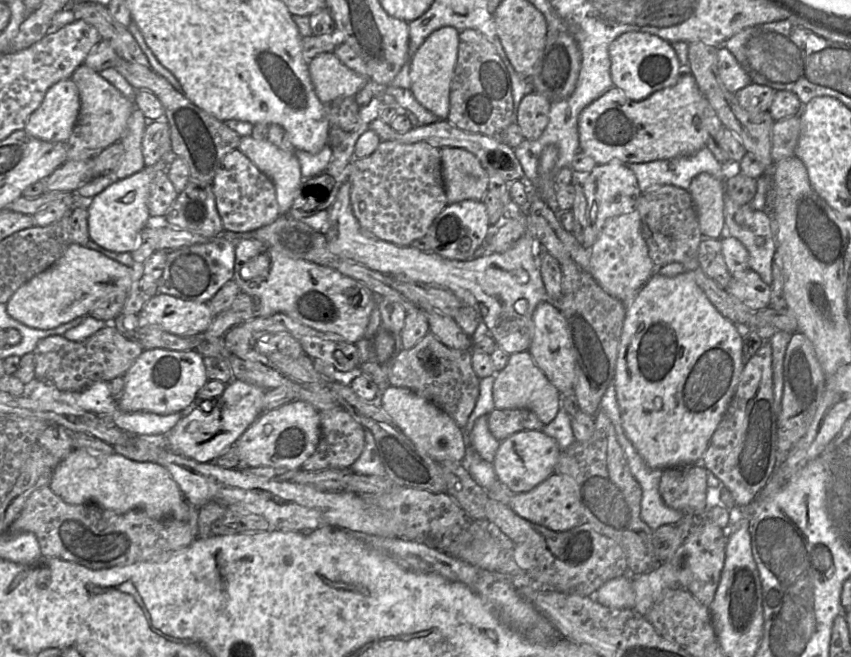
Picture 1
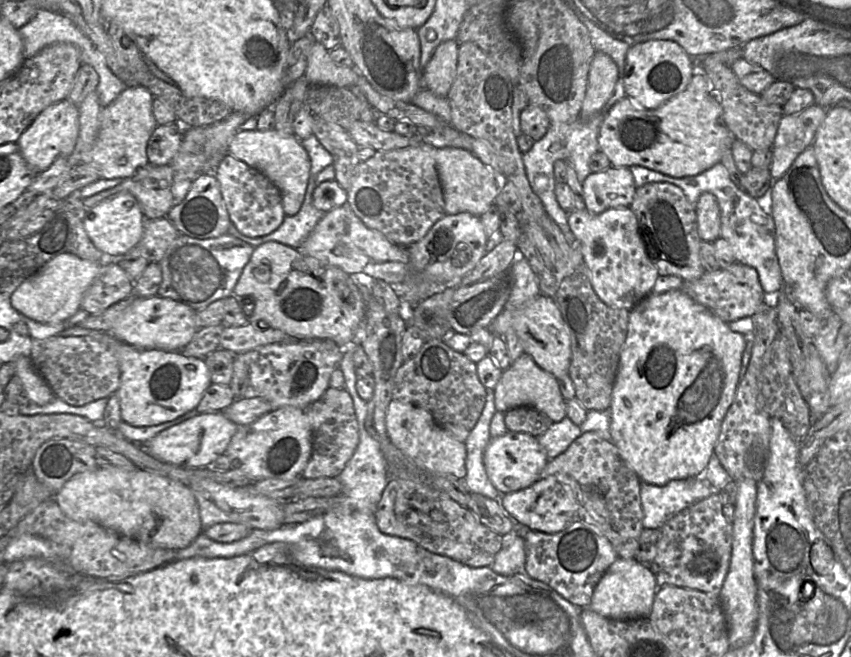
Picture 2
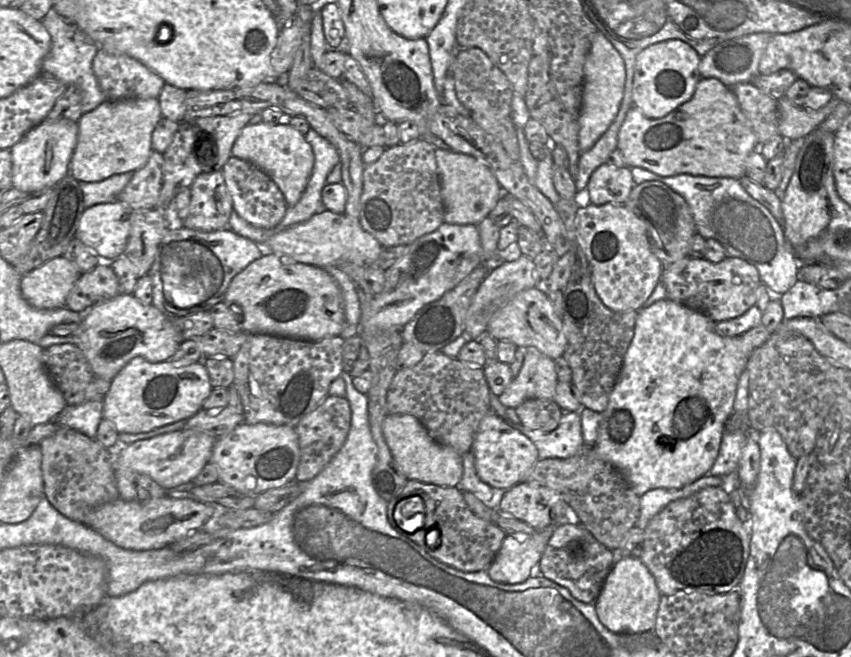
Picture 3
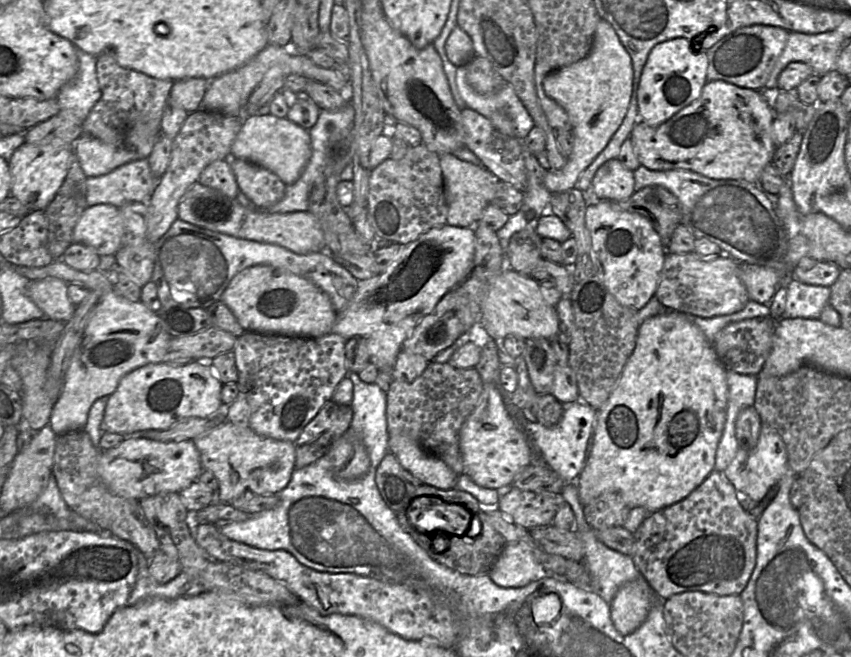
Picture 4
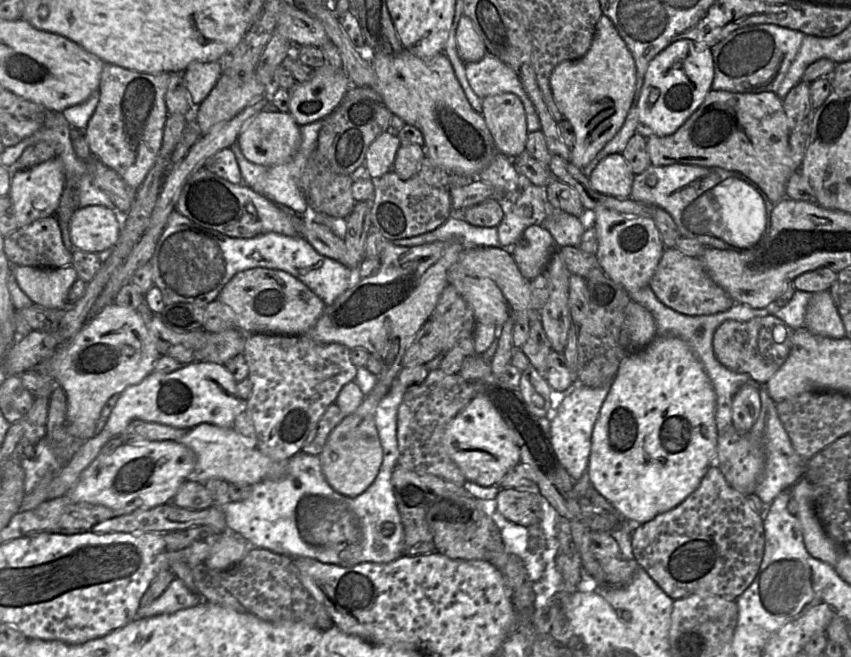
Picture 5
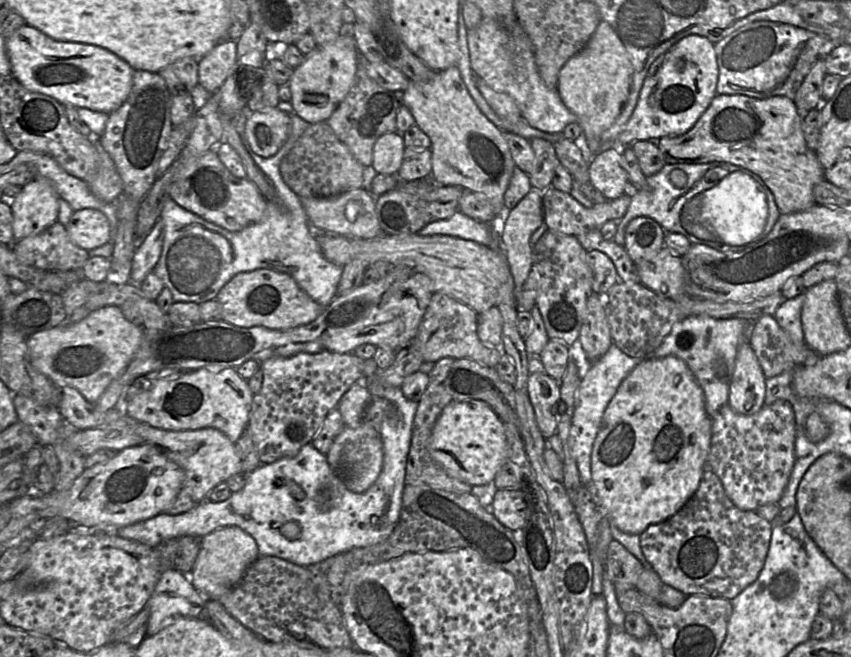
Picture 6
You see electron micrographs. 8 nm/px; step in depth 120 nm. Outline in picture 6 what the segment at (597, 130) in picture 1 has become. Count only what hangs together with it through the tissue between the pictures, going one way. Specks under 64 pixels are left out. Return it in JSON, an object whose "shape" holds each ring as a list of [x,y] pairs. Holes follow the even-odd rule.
{"shape":[[[717,94],[689,131],[680,136],[662,137],[657,141],[657,146],[668,164],[721,162],[750,170],[760,176],[771,190],[781,214],[791,214],[807,210],[816,204],[813,189],[825,179],[816,151],[810,149],[805,141],[802,119],[794,101],[787,96],[759,99],[741,94]]]}

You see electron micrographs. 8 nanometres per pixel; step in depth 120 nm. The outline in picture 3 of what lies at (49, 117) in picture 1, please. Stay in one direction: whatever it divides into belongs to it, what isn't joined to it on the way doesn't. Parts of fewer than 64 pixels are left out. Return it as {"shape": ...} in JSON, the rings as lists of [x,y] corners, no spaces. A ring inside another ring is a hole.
{"shape":[[[68,119],[48,120],[29,130],[9,150],[12,157],[12,185],[20,191],[34,193],[54,187],[70,172],[70,160],[78,138],[78,122]]]}

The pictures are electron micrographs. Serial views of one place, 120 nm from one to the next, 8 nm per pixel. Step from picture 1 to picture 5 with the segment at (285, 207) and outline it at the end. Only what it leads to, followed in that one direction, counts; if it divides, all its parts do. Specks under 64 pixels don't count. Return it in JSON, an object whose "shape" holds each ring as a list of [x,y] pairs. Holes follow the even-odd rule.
{"shape":[[[262,110],[246,123],[237,137],[244,157],[254,164],[275,166],[291,161],[302,142],[300,125],[288,112]]]}

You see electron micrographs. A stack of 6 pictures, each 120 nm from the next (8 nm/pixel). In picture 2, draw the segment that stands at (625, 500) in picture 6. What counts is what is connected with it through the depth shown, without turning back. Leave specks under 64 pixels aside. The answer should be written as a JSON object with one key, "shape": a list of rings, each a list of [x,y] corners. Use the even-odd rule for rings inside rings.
{"shape":[[[683,289],[671,290],[662,294],[651,293],[630,310],[627,337],[620,353],[609,408],[610,434],[611,441],[618,448],[621,457],[635,471],[641,482],[663,486],[672,480],[701,477],[703,475],[709,459],[714,453],[722,420],[736,394],[747,338],[741,333],[732,331],[726,322],[697,303]]]}

